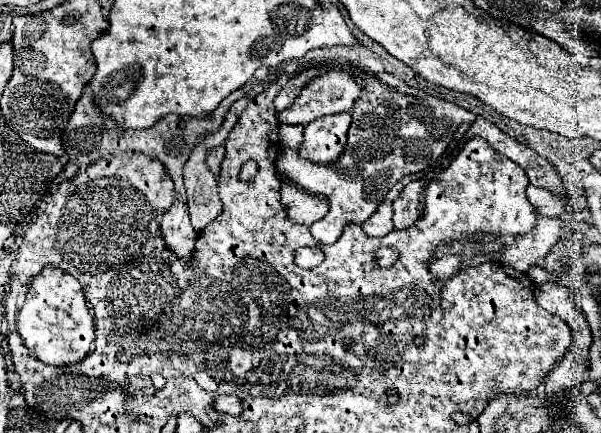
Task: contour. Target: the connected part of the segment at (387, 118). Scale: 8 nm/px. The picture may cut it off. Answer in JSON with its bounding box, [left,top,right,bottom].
[276,70,564,244]

